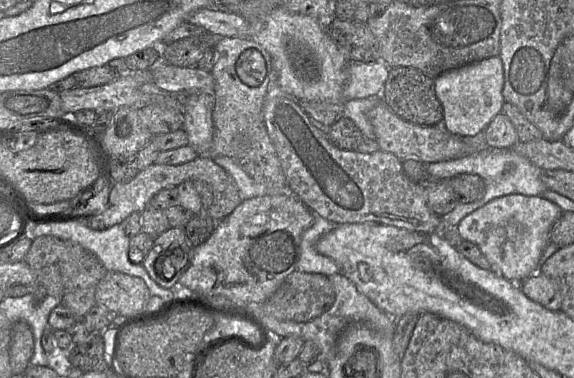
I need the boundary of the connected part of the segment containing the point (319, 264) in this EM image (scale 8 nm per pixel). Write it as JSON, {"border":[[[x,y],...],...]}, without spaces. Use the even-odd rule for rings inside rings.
{"border":[[[313,213],[313,215],[314,222],[312,226],[302,234],[296,270],[299,272],[319,273],[325,276],[338,274],[340,273],[338,265],[331,258],[320,254],[316,250],[318,240],[332,231],[336,225],[318,213]]]}

